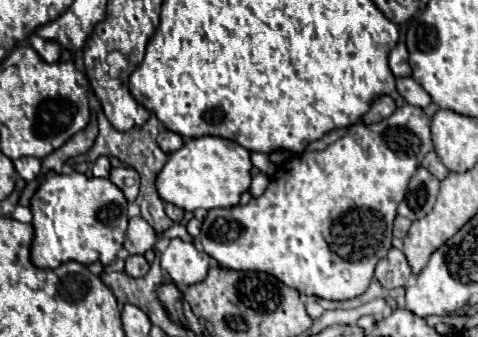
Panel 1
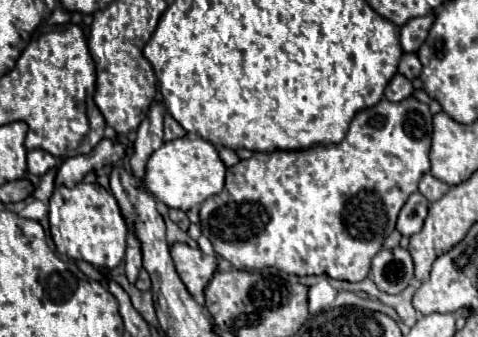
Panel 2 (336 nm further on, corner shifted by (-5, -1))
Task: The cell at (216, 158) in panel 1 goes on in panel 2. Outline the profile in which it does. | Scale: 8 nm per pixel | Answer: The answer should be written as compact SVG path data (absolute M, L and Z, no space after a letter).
M185 135L181 139L165 141L157 151L153 151L145 165L143 183L167 207L189 211L193 205L201 205L205 199L221 191L225 183L225 171L227 167L223 165L215 147L209 141L197 135L193 139L191 135Z

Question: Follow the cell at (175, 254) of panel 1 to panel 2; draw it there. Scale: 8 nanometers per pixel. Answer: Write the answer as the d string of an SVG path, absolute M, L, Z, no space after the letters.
M175 243L171 247L171 257L175 263L175 269L185 283L187 291L201 301L203 291L207 283L211 281L215 273L215 257L205 255L201 249L193 249L185 243Z

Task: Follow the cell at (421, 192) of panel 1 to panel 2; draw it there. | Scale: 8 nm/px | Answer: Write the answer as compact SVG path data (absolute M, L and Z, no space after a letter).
M413 193L403 209L399 211L399 219L397 219L397 231L401 235L413 235L413 233L419 233L421 227L423 227L423 221L427 217L427 207L429 207L429 201L421 195L421 193Z

